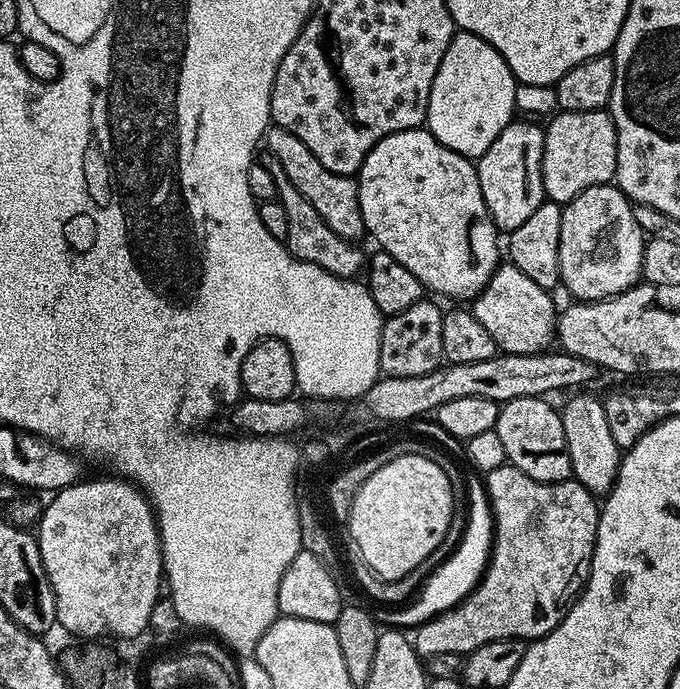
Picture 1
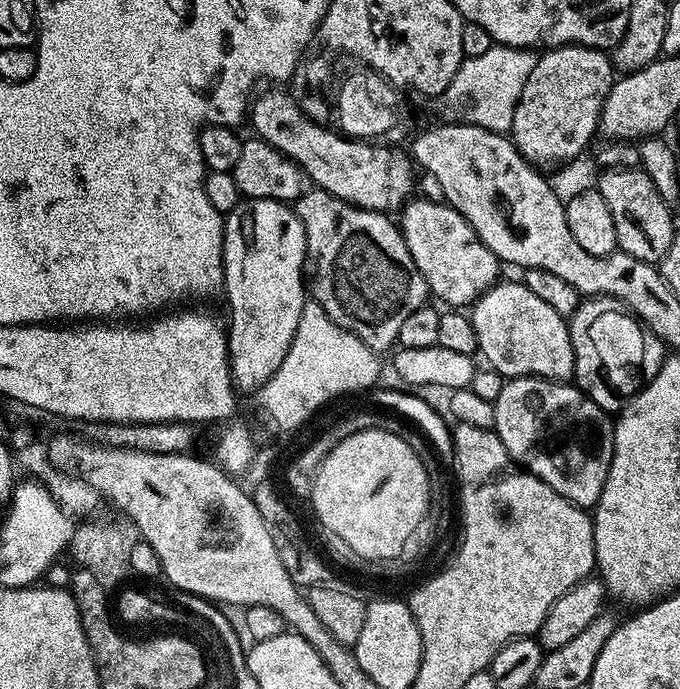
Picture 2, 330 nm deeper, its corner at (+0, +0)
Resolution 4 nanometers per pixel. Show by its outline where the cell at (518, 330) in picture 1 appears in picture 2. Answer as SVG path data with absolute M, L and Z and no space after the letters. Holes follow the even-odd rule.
M409 199L398 216L398 227L410 250L410 258L414 258L414 266L418 266L429 293L435 299L437 296L441 305L452 310L467 309L501 279L502 262L488 249L486 242L478 238L457 208L447 202L435 204L432 200L416 199Z

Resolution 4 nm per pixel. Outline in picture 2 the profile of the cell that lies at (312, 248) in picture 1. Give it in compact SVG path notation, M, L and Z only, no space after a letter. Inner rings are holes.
M315 186L309 187L306 194L295 200L294 207L306 230L304 282L307 295L326 310L335 324L359 336L373 352L384 354L391 344L397 343L402 322L430 300L426 282L418 266L414 266L414 258L410 258L410 250L397 221L391 215L359 208Z

